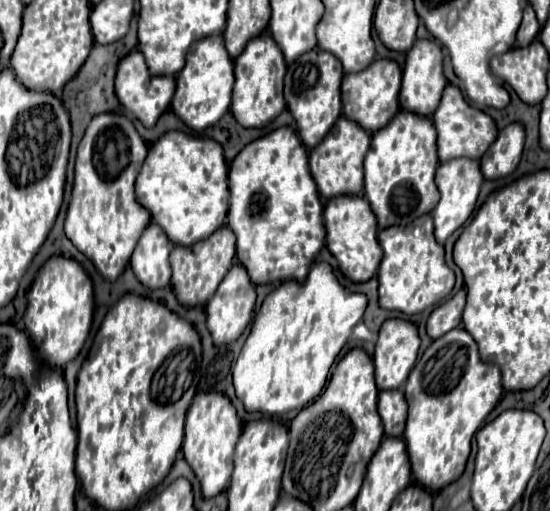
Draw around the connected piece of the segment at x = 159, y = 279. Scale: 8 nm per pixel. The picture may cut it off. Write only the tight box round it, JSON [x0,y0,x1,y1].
[131,222,173,288]

